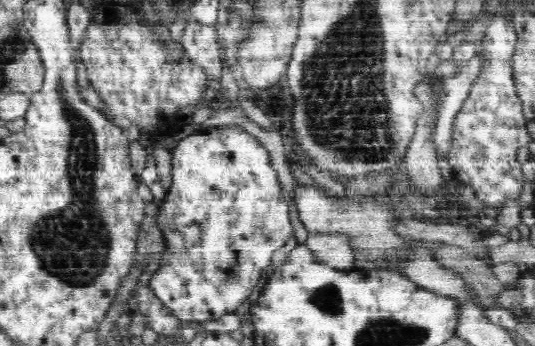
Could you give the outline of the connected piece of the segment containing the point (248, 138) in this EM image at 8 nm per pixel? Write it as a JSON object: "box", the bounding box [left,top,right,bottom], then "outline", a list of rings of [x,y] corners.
{"box":[151,127,294,323],"outline":[[[239,127],[209,129],[181,139],[172,152],[172,166],[171,186],[157,215],[165,250],[159,269],[151,275],[151,290],[182,322],[202,323],[235,314],[257,282],[265,279],[273,252],[294,234],[281,181],[261,142]]]}

